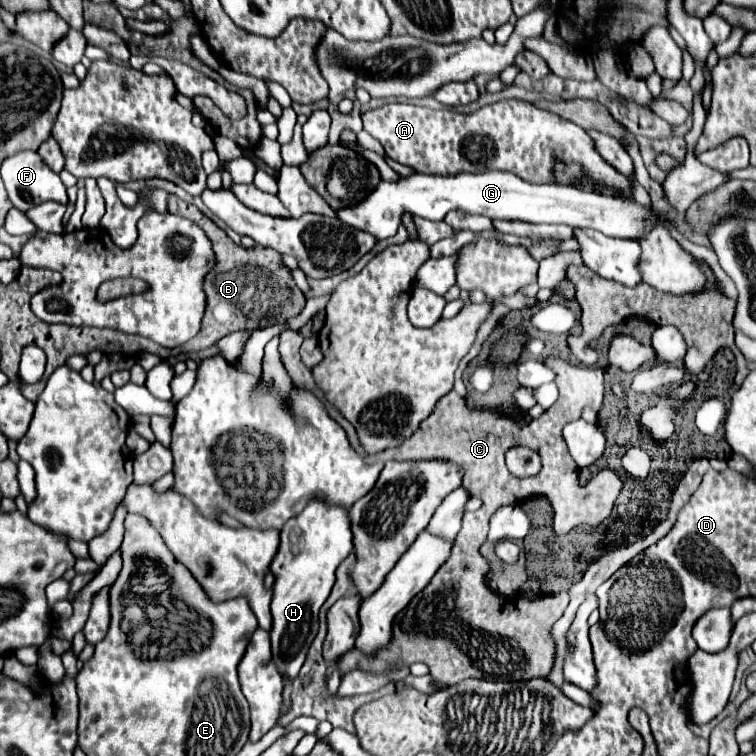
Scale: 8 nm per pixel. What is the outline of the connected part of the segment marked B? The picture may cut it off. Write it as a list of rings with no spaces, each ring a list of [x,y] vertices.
[[[175,195],[167,199],[167,211],[187,217],[197,223],[209,237],[215,253],[215,265],[205,275],[203,289],[207,295],[207,307],[201,321],[201,331],[187,343],[187,351],[201,351],[211,347],[221,337],[239,329],[265,329],[275,323],[285,323],[287,319],[301,313],[305,305],[303,293],[295,287],[289,269],[281,265],[281,255],[271,249],[253,247],[243,249],[233,243],[227,233],[217,227],[209,217],[205,217],[195,205],[181,201]]]

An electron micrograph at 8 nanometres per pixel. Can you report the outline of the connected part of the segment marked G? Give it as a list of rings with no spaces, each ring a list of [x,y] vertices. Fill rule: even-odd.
[[[485,171],[485,173],[457,173],[457,175],[421,175],[399,177],[397,181],[379,181],[379,185],[359,203],[337,209],[337,217],[361,231],[375,235],[377,239],[389,239],[397,233],[401,217],[405,213],[423,217],[429,221],[441,221],[449,211],[467,211],[485,215],[489,219],[517,219],[527,223],[563,223],[569,227],[591,227],[611,237],[641,239],[649,231],[659,227],[677,227],[669,211],[659,211],[653,205],[639,205],[635,199],[605,197],[601,193],[587,193],[567,185],[533,185],[507,171]]]

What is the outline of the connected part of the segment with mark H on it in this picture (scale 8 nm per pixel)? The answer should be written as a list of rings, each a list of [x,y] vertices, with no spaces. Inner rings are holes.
[[[311,499],[303,513],[289,519],[281,529],[281,545],[271,563],[275,575],[273,585],[273,631],[271,649],[273,661],[279,665],[279,673],[287,679],[295,679],[307,649],[317,635],[319,609],[327,601],[335,583],[335,571],[339,563],[353,551],[353,533],[349,529],[349,507],[329,505],[323,499]]]

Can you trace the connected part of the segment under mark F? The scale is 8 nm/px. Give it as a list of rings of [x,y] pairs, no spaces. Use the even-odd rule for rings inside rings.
[[[19,151],[15,155],[11,155],[9,159],[3,161],[1,167],[1,177],[5,181],[5,189],[9,193],[11,203],[19,209],[19,211],[29,211],[31,207],[45,203],[45,201],[57,201],[61,205],[67,205],[67,193],[65,193],[65,185],[61,183],[59,175],[53,173],[43,159],[39,157],[37,151]]]

